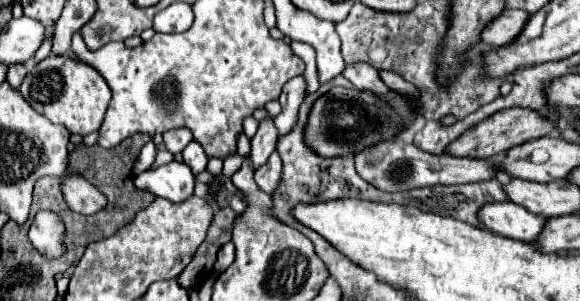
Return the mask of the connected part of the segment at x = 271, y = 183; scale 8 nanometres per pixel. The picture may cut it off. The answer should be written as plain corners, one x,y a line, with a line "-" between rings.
274,151
274,153
270,155
270,159
268,159
262,167
258,167
258,169
254,171
254,181
256,181
256,185
258,185
262,191
272,193
272,191
276,189
278,181
280,181
280,175
282,175
282,161
280,161
278,153

